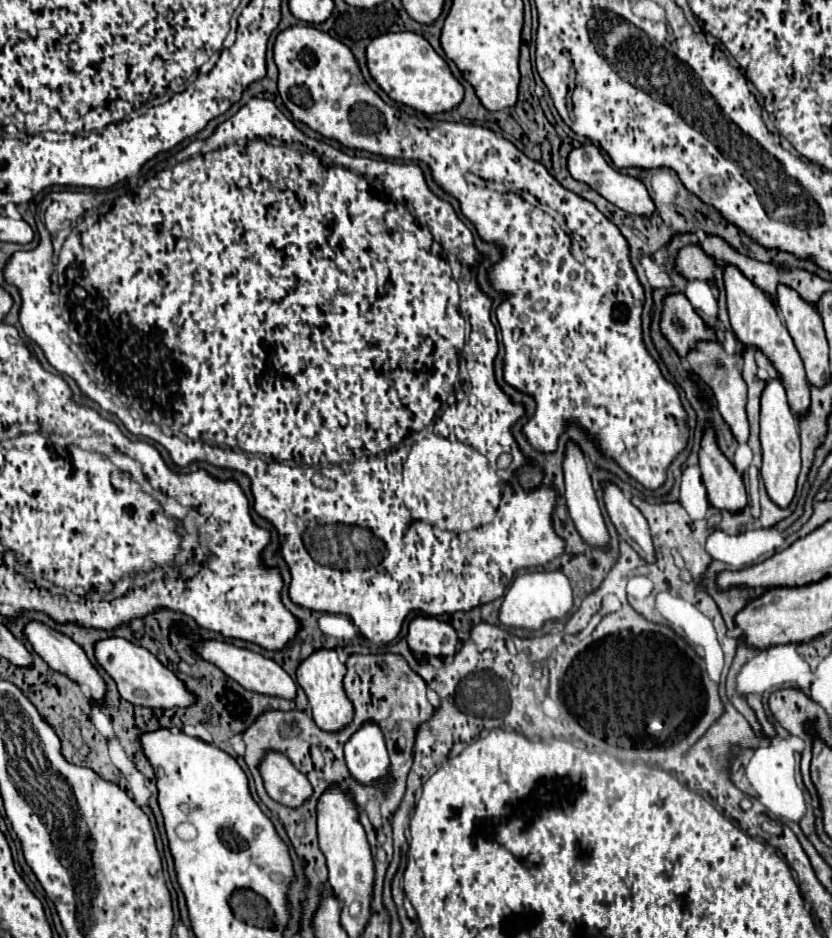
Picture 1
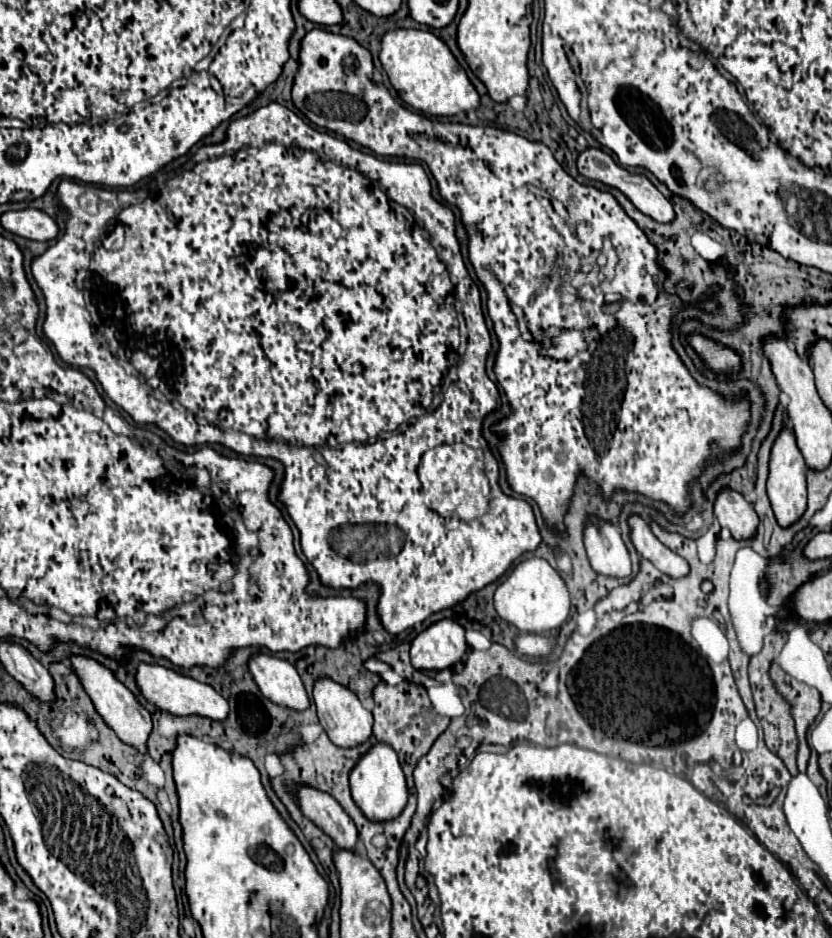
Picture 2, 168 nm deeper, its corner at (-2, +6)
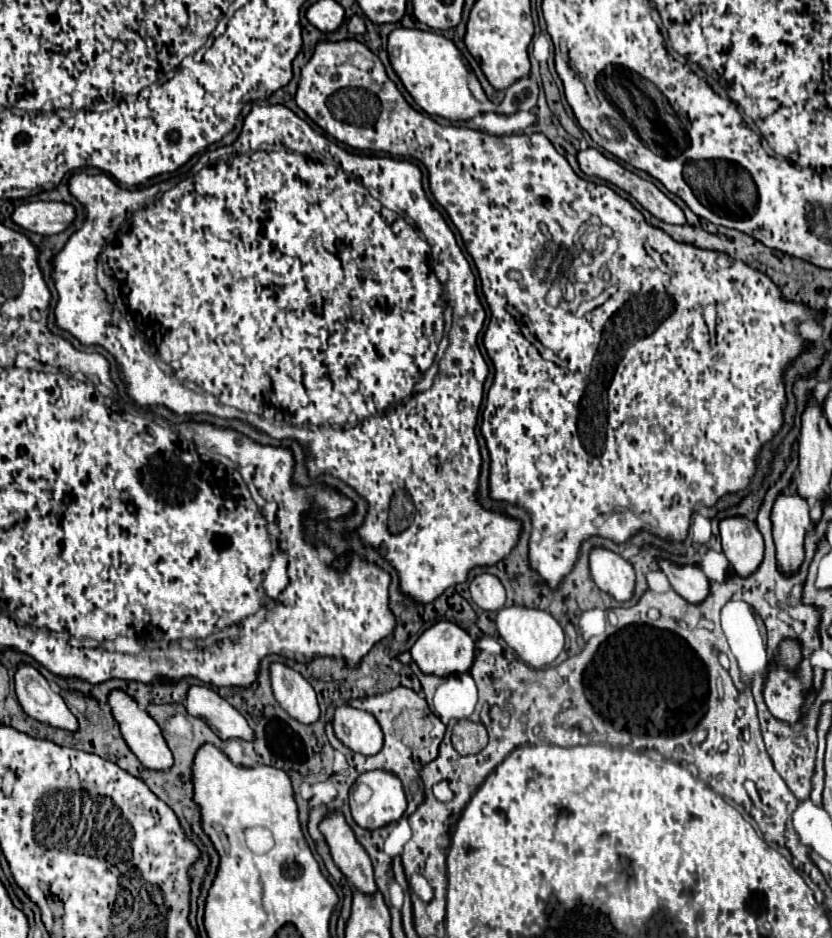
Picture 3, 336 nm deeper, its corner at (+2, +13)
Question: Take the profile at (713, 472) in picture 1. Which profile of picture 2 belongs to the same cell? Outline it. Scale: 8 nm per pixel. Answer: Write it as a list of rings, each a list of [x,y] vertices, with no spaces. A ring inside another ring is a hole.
[[[724,489],[714,505],[714,515],[722,529],[726,529],[736,541],[746,541],[756,535],[758,515],[754,507],[736,491]]]

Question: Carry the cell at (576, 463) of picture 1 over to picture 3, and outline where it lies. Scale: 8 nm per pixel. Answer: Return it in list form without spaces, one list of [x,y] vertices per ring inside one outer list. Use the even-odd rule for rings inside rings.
[[[594,546],[590,550],[590,576],[600,590],[624,602],[634,590],[634,568],[618,552],[604,546]]]

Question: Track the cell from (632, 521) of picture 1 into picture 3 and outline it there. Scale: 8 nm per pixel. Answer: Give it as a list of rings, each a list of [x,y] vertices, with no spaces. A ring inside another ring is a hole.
[[[658,560],[658,566],[666,574],[672,588],[680,596],[690,600],[692,604],[700,604],[708,596],[710,584],[698,564],[678,564],[676,566],[670,560]]]

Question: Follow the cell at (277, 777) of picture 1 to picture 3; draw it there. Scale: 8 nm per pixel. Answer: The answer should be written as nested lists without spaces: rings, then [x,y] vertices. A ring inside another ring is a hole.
[[[340,810],[328,812],[322,818],[318,828],[326,838],[326,844],[330,846],[330,854],[332,854],[336,866],[350,880],[350,884],[356,890],[366,892],[366,894],[376,892],[370,856],[366,854],[362,844],[356,840],[344,814]]]

